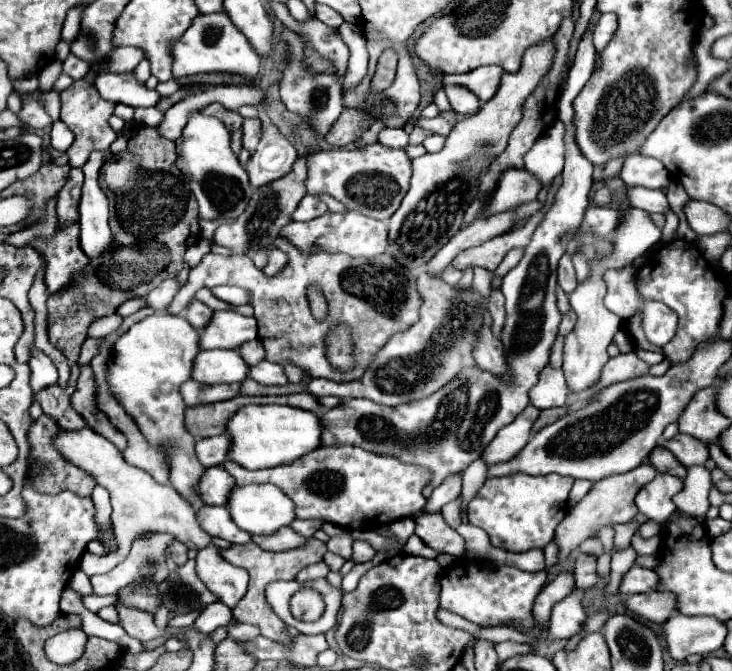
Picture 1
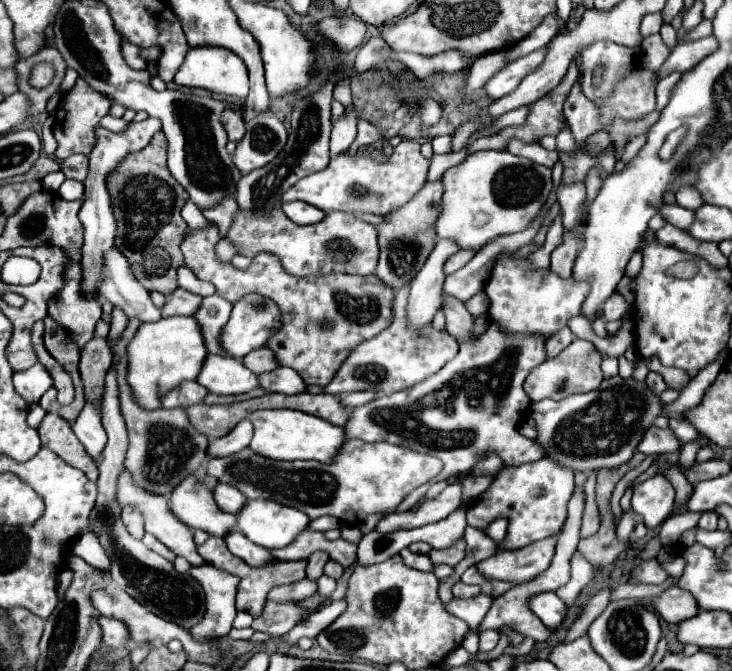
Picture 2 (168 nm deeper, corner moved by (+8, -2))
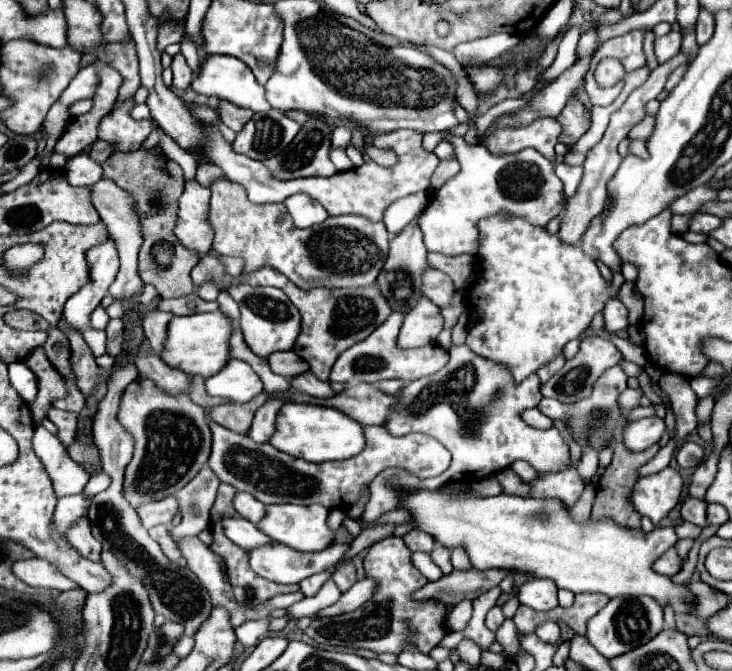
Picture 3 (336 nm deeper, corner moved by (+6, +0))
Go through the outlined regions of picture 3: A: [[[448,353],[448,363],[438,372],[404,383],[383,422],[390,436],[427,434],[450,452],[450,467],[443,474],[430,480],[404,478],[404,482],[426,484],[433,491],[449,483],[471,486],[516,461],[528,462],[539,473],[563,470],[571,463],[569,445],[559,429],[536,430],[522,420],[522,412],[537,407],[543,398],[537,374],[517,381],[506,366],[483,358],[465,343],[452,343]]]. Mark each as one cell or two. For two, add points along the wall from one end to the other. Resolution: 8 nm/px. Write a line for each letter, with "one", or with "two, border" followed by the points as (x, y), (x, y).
A: one

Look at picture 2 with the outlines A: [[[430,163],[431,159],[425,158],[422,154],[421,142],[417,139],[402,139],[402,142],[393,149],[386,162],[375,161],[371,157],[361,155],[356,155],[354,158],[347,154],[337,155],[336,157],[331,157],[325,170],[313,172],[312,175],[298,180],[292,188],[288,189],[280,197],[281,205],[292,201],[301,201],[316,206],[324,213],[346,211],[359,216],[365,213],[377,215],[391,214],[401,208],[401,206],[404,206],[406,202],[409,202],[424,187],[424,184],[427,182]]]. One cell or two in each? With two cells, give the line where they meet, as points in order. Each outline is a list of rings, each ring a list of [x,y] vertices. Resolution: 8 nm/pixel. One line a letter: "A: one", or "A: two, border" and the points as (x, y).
A: one

